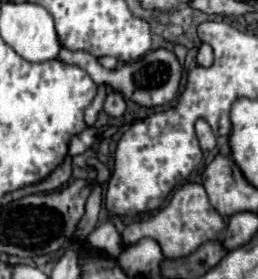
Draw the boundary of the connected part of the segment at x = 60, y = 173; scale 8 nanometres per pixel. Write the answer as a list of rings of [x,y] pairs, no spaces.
[[[66,157],[66,159],[64,159],[64,163],[62,163],[62,165],[52,173],[52,175],[48,175],[48,179],[40,181],[38,185],[34,185],[34,193],[60,189],[62,185],[66,185],[66,183],[68,183],[70,175],[72,175],[72,159],[70,159],[70,157]]]

